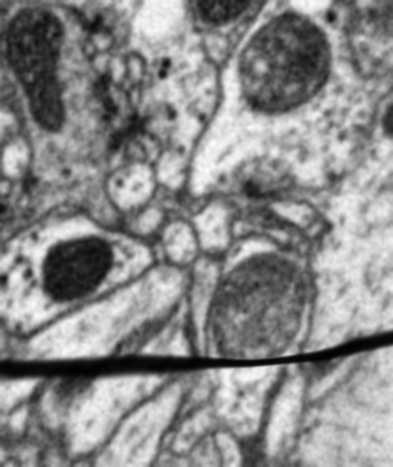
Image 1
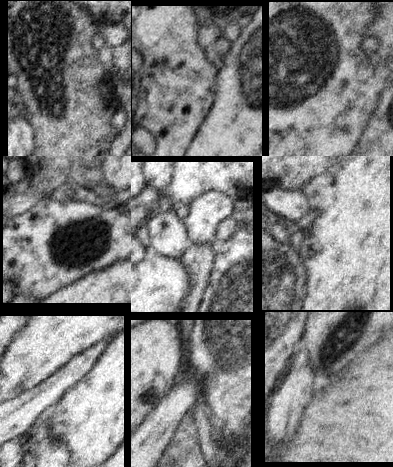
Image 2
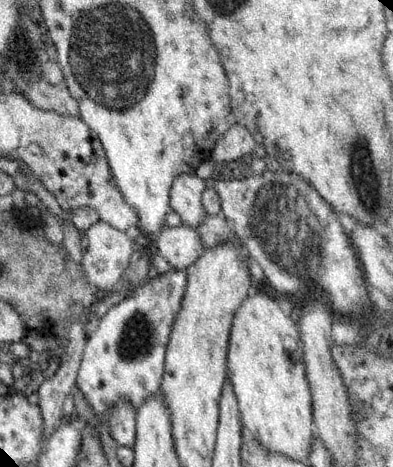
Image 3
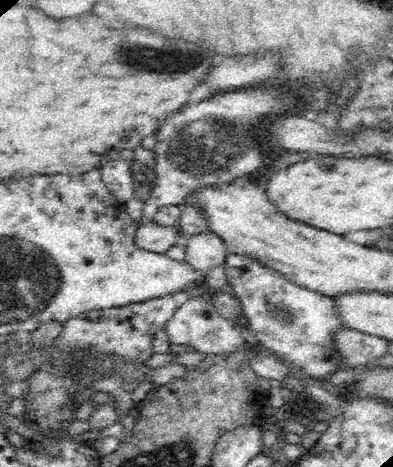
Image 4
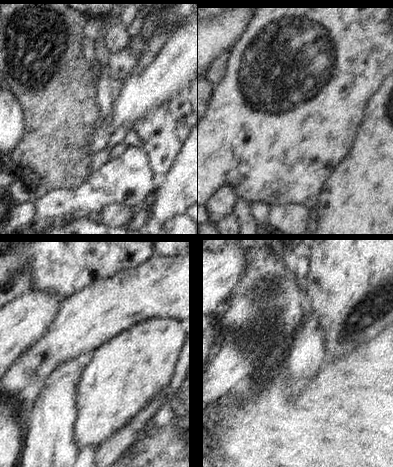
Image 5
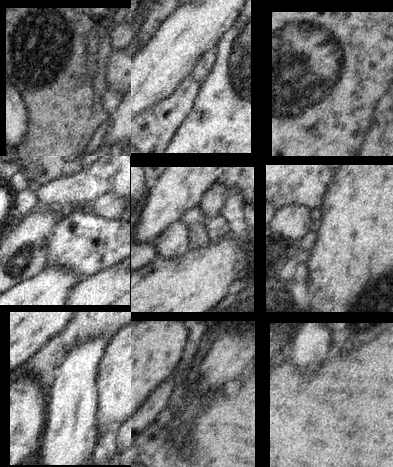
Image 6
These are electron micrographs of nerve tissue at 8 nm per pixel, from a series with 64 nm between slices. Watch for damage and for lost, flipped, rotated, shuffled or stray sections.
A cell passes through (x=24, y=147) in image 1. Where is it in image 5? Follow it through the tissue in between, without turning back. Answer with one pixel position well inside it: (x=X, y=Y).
(x=6, y=123)

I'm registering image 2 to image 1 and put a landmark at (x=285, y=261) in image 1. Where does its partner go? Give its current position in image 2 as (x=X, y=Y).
(x=280, y=249)

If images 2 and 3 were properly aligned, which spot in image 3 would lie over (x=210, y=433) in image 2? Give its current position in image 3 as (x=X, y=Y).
(x=362, y=333)

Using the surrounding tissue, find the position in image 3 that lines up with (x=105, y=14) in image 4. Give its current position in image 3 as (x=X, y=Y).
(x=392, y=100)

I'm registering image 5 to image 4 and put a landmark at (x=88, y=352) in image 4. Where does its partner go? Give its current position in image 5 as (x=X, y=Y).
(x=175, y=77)

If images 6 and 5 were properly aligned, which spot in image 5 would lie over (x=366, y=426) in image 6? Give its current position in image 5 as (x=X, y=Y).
(x=365, y=421)

